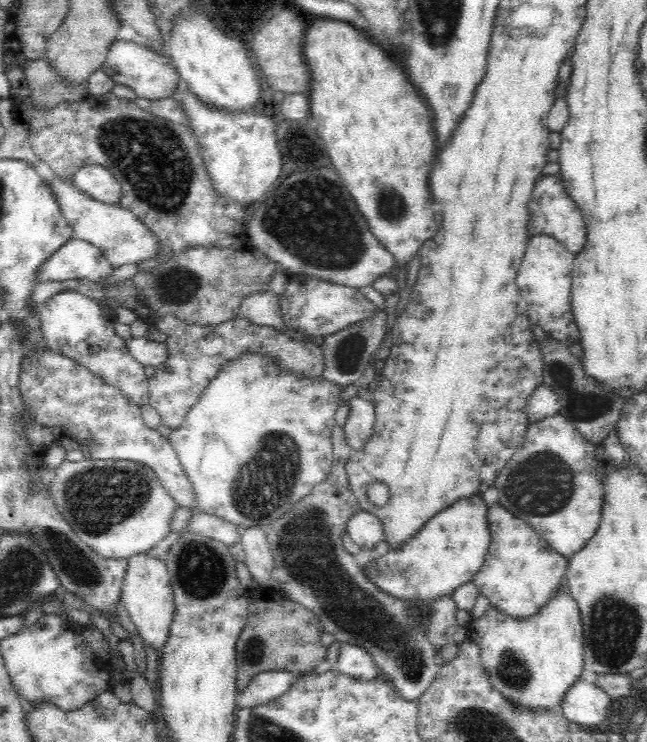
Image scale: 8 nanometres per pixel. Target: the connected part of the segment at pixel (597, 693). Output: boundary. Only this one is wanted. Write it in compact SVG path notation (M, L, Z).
M581 677L572 684L559 704L566 720L580 726L598 726L610 710L612 698L596 682L588 683Z

